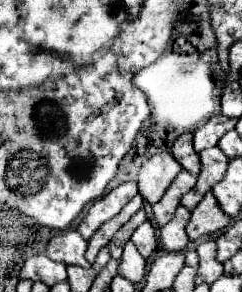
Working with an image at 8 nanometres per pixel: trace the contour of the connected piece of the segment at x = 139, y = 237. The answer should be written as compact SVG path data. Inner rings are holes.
M147 221L145 225L141 225L141 227L137 227L137 229L135 229L135 233L133 233L131 241L135 243L135 247L139 249L139 253L141 253L145 259L149 259L149 255L157 249L155 229L153 229L153 225L151 225L149 221Z

